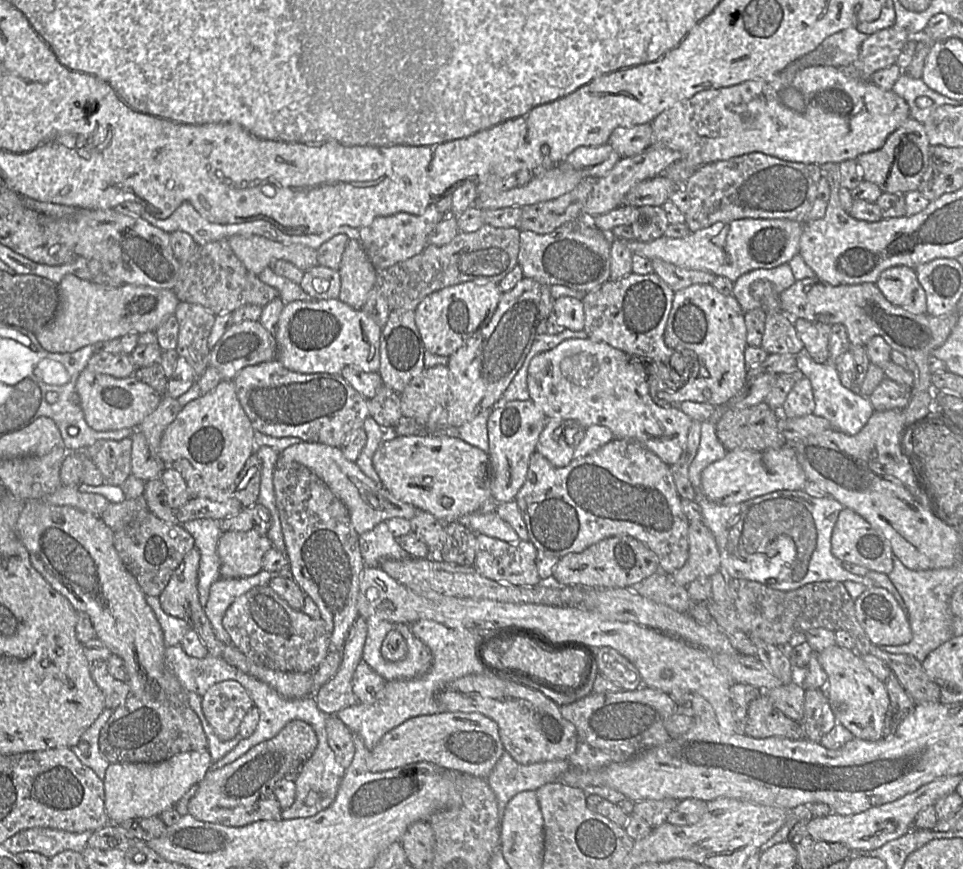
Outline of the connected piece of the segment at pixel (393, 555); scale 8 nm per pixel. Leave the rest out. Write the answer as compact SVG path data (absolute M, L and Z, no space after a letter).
M387 521L360 535L359 546L366 567L380 567L386 559L403 560L411 557L390 532Z

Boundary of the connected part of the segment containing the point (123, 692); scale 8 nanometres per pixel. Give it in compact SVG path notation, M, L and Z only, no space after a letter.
M105 661L89 662L90 673L105 696L105 705L115 710L131 694L130 687L125 681L115 679L108 671Z

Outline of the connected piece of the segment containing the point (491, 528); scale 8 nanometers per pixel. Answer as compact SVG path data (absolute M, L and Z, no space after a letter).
M495 511L486 514L474 512L461 517L458 521L475 534L486 535L509 543L521 541L514 529Z

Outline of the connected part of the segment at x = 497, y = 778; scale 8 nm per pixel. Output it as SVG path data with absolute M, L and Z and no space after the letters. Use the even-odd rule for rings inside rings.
M504 751L486 778L497 800L499 829L504 810L516 794L524 791L536 791L544 784L560 781L561 775L570 769L571 765L568 760L521 765Z

